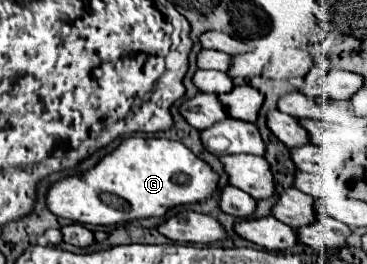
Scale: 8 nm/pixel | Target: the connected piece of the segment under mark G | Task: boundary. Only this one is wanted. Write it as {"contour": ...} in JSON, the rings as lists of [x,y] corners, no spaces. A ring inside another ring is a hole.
{"contour":[[[127,138],[89,172],[55,182],[47,194],[47,206],[53,214],[79,224],[117,226],[129,220],[163,218],[175,206],[209,200],[217,192],[217,180],[219,174],[183,142],[167,138]],[[103,194],[115,196],[119,204],[105,204]]]}

